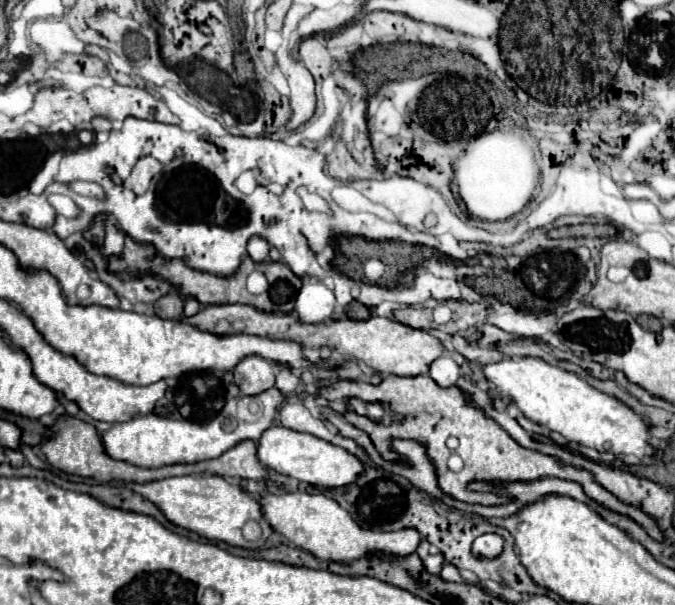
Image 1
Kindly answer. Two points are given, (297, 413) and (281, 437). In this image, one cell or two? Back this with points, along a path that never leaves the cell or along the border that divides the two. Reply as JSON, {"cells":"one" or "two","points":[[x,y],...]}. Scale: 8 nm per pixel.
{"cells":"two","points":[[281,425],[295,432],[316,436],[318,439],[343,448],[349,454],[356,456],[361,462]]}

